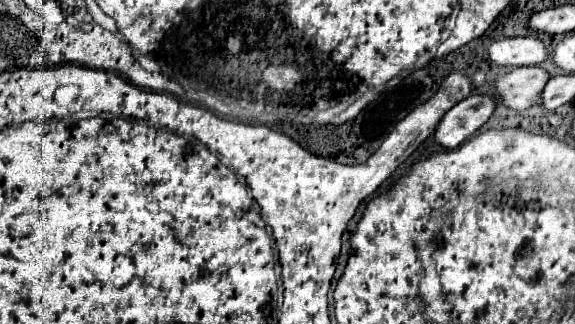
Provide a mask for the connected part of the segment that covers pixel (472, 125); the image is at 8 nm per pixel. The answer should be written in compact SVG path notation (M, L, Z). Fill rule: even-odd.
M470 95L440 119L432 141L444 149L456 149L474 135L494 113L494 101L488 95Z

